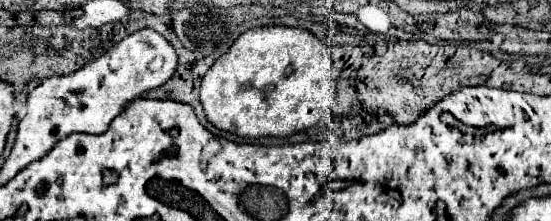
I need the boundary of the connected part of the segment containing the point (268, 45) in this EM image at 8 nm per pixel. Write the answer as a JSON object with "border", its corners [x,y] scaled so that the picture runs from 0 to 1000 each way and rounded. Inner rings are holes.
{"border":[[[488,113],[488,122],[463,122],[463,131],[452,131],[445,140],[434,176],[426,176],[426,195],[416,213],[412,240],[405,240],[387,294],[383,312],[372,330],[368,367],[365,367],[365,475],[368,475],[368,502],[379,538],[383,566],[390,566],[394,584],[405,584],[405,593],[419,593],[419,602],[430,602],[437,620],[521,620],[528,602],[539,602],[546,584],[561,584],[568,566],[575,566],[583,538],[597,529],[601,520],[601,475],[612,457],[612,394],[608,394],[608,367],[612,367],[612,312],[604,294],[604,267],[601,267],[601,240],[597,240],[597,213],[579,176],[572,167],[564,140],[557,131],[546,131],[546,122],[514,122],[514,113]]]}

